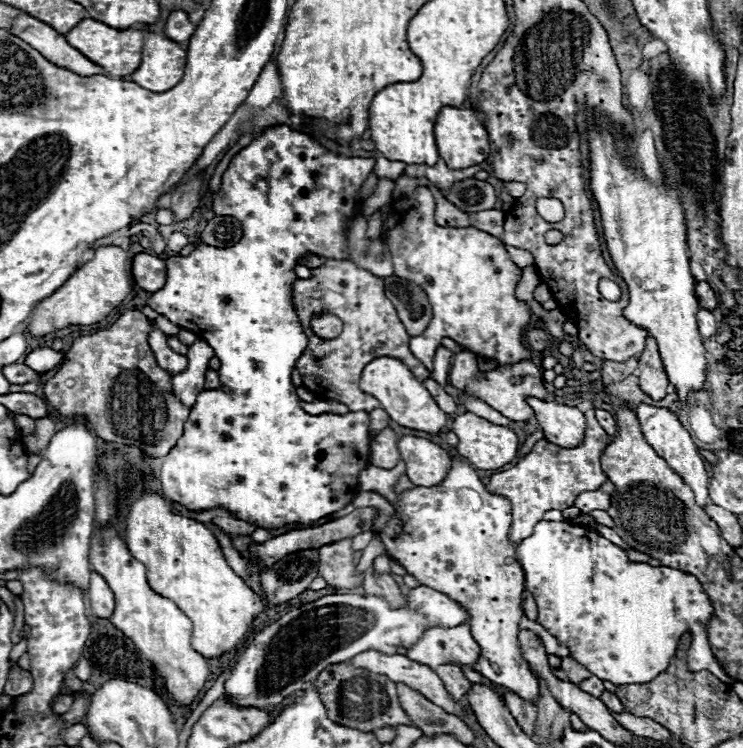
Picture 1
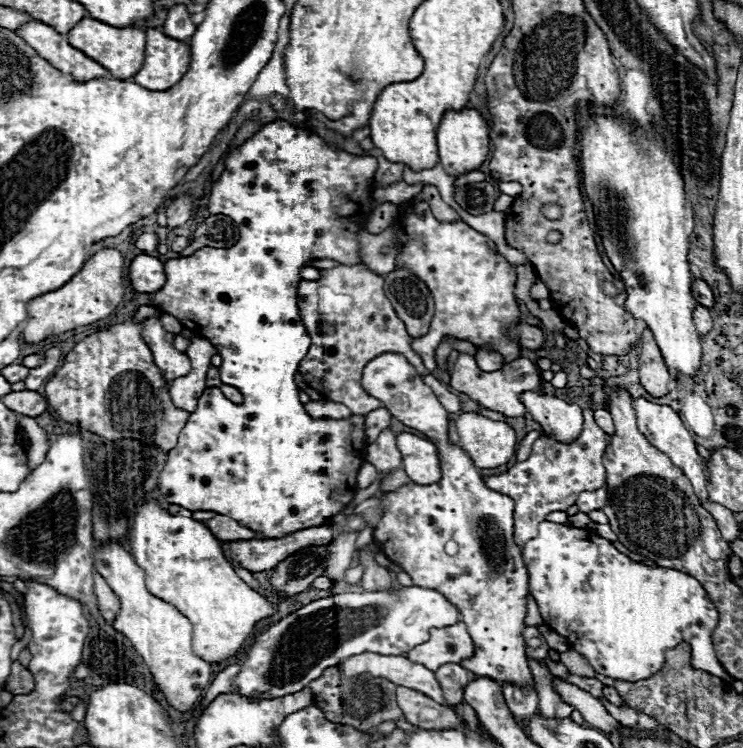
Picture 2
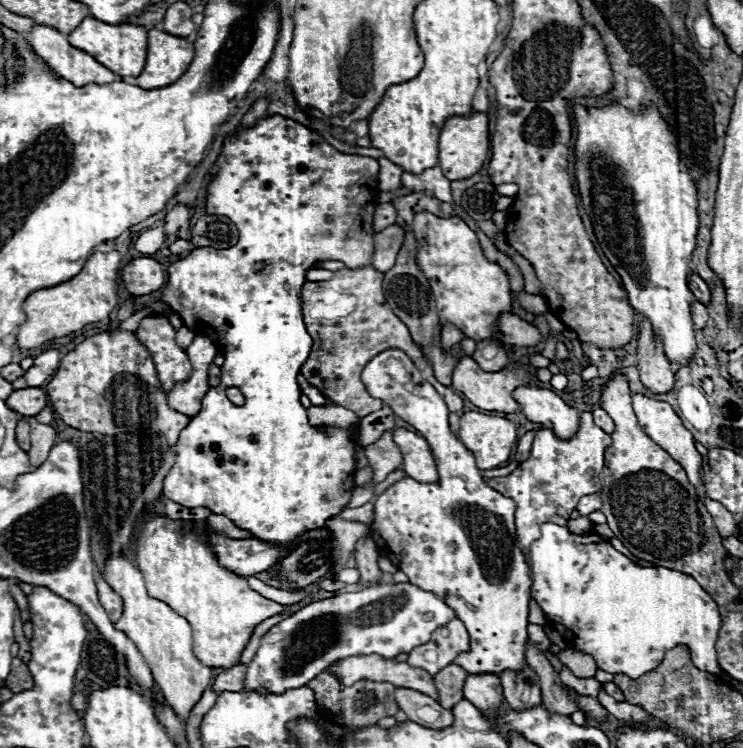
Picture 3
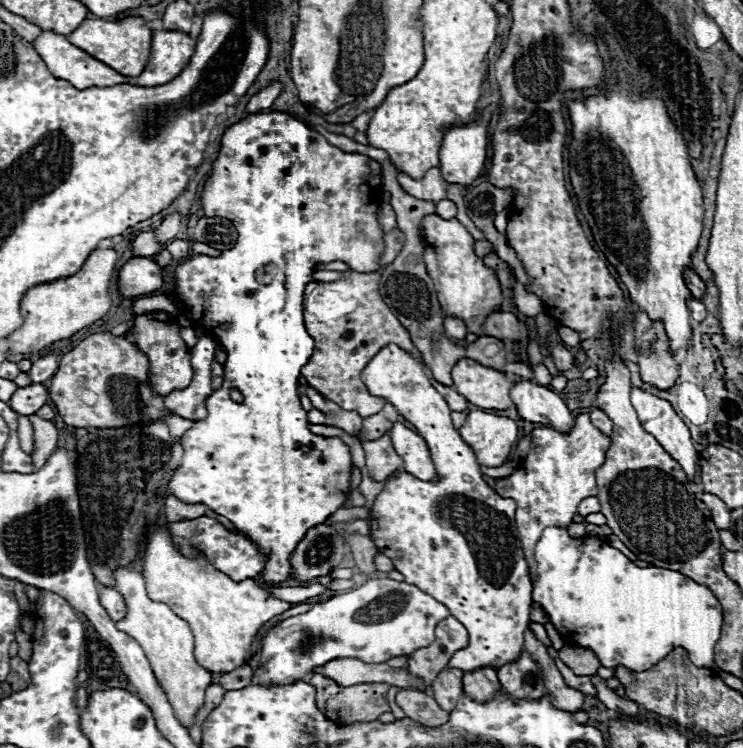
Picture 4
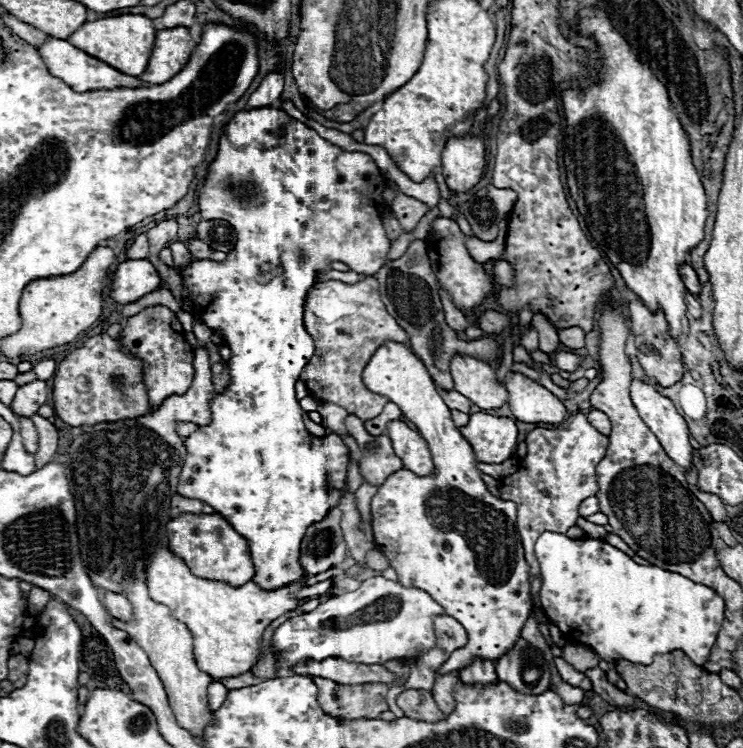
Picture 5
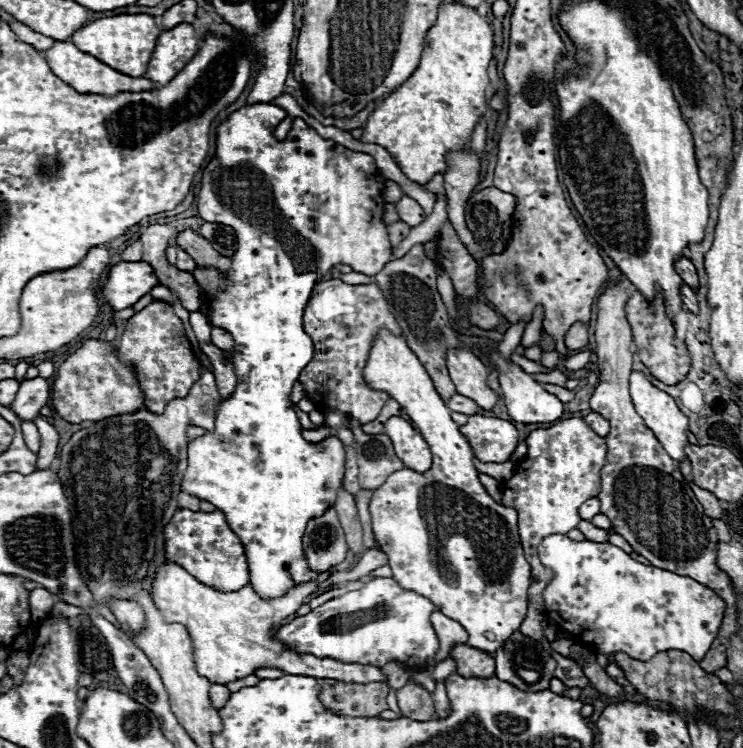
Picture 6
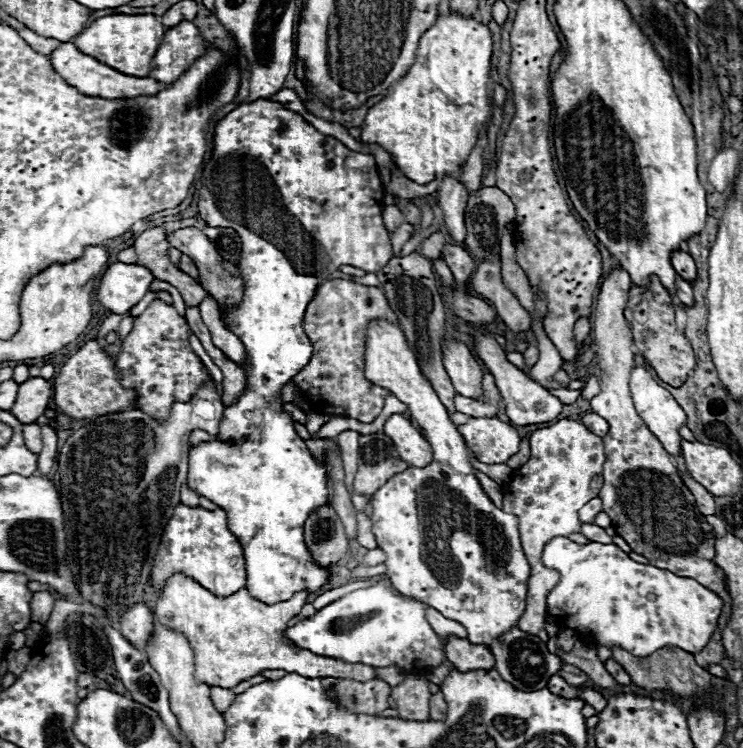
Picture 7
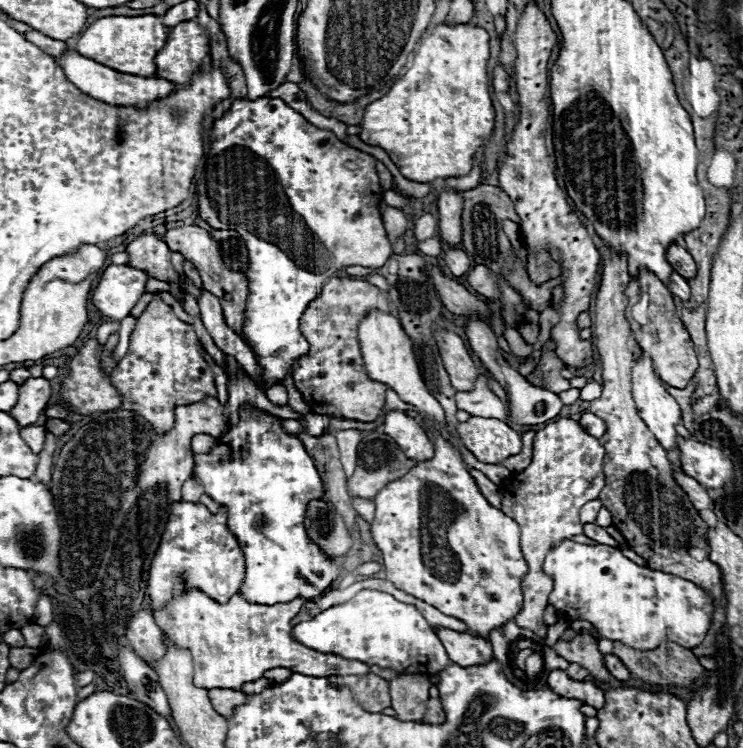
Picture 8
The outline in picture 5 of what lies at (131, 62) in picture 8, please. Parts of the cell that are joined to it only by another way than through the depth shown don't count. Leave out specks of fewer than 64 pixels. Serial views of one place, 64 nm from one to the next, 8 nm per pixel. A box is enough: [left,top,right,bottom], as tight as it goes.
[68,14,156,76]

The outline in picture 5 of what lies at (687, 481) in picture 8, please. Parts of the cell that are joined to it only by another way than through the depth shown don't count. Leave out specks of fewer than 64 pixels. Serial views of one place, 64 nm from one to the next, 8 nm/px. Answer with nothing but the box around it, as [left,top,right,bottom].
[694,490,726,522]

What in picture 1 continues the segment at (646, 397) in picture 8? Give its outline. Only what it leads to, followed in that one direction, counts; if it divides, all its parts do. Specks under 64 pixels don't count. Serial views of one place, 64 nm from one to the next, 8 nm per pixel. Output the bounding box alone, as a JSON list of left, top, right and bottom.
[636,402,708,506]

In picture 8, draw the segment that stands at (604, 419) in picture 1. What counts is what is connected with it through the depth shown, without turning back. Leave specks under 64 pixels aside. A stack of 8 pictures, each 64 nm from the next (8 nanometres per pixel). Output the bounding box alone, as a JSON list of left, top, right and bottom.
[580,412,606,438]

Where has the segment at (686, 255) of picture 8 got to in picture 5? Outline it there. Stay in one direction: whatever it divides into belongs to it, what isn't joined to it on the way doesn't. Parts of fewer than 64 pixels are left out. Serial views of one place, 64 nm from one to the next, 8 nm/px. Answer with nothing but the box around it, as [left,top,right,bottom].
[680,264,700,294]

